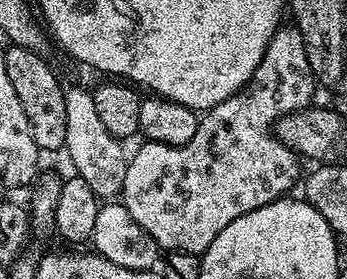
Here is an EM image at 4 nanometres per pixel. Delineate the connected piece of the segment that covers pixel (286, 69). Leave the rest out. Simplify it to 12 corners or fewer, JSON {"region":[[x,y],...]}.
{"region":[[280,25],[247,86],[185,145],[127,159],[123,207],[164,252],[202,256],[284,198],[300,156],[273,134],[314,100]]}

